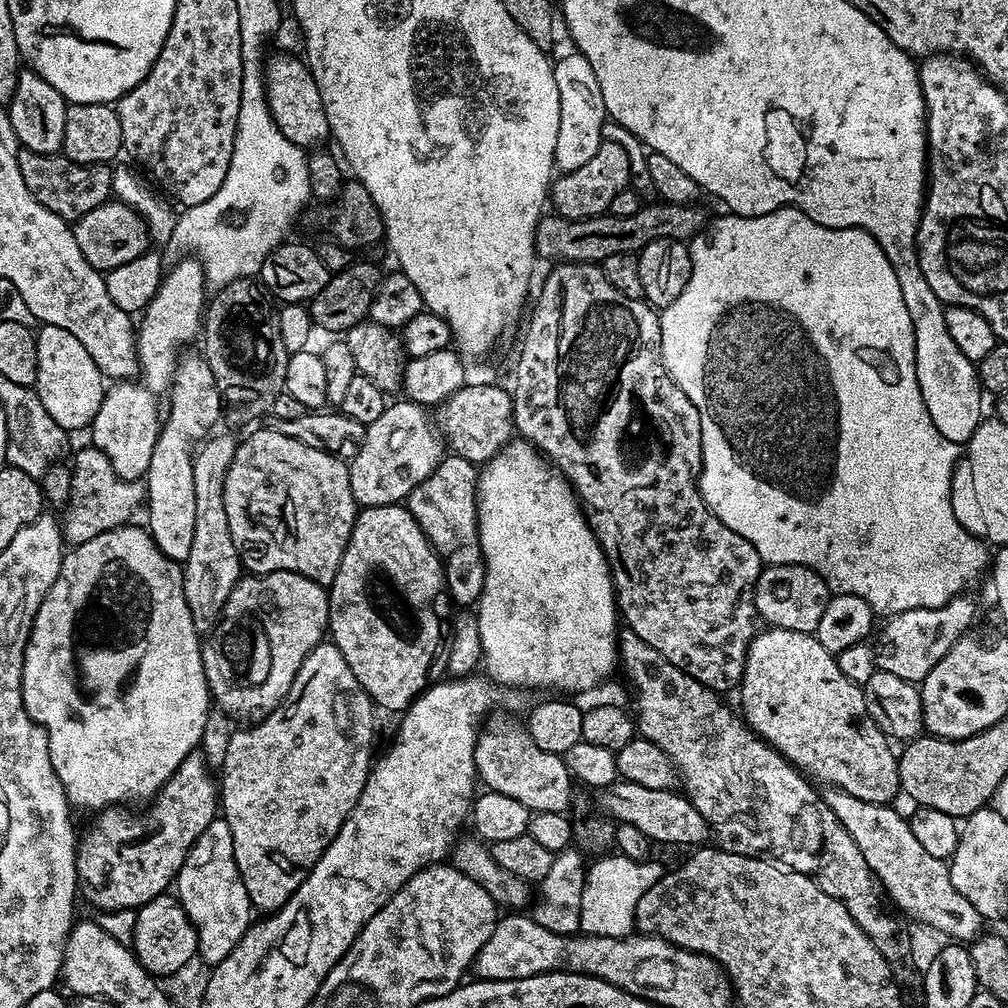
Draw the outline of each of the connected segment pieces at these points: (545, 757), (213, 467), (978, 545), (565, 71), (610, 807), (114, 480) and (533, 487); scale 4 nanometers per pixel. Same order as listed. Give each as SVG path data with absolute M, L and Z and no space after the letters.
M496 710L483 721L476 737L474 746L474 766L479 783L487 791L506 794L509 798L515 798L526 806L529 813L533 812L562 812L567 813L568 807L572 804L572 784L574 777L564 764L563 756L550 754L550 750L542 750L534 743L534 738L530 738L527 727L520 724L512 716Z
M232 430L215 431L209 435L193 455L194 466L194 537L190 554L183 563L183 593L194 618L197 631L209 631L216 624L235 584L242 576L240 555L226 522L224 498L225 475L237 452L239 437Z
M785 206L761 216L723 215L718 217L713 224L711 221L707 226L701 228L692 237L688 244L688 253L692 259L690 282L686 282L686 290L682 290L682 294L678 294L678 298L674 298L674 302L659 313L660 333L662 334L662 362L666 366L670 378L683 390L686 398L690 398L690 402L694 402L694 406L700 415L702 462L700 463L698 483L706 506L723 524L730 526L730 530L734 530L734 534L742 534L742 538L746 538L746 542L750 542L754 546L754 550L758 550L761 561L765 565L797 564L798 566L806 566L823 578L829 593L858 594L858 598L866 598L866 602L872 607L873 613L880 615L881 612L881 617L887 618L896 615L897 612L905 612L906 610L937 608L946 602L950 602L967 589L964 587L983 568L985 571L989 567L990 548L981 537L972 536L959 524L958 518L955 517L954 510L951 508L952 472L962 455L962 448L961 445L950 442L950 438L942 438L942 434L938 434L934 422L930 422L926 402L922 402L922 390L918 390L918 374L914 362L914 322L910 322L910 313L906 310L906 302L902 302L902 286L898 286L898 274L894 270L894 266L886 258L882 246L878 246L878 242L869 232L864 232L861 228L827 228L811 220L807 214L800 212L795 206Z
M569 51L569 56L564 56L559 61L553 63L554 82L558 86L558 102L560 103L560 117L558 118L558 146L554 146L554 158L556 159L556 168L561 173L573 172L590 158L594 158L594 153L598 151L598 146L604 143L603 126L608 116L606 106L602 102L602 89L598 86L598 78L594 78L594 69L590 67L590 62L580 52Z
M628 780L610 784L599 789L599 811L613 821L634 826L634 830L642 830L642 834L649 841L660 844L692 844L700 846L709 839L710 829L706 818L694 810L688 797L679 791L667 788L666 790L650 790L647 786L638 786Z
M87 447L70 460L70 496L62 512L64 538L72 546L90 542L90 538L98 538L98 534L106 534L106 530L125 527L131 521L128 519L146 504L146 489L140 480L122 479L114 474L114 466L110 466L110 458L106 458L102 450Z
M513 438L509 440L507 446L500 449L500 452L496 456L492 457L487 464L479 469L478 479L476 481L476 499L480 545L482 546L482 554L484 555L484 585L482 586L482 594L478 601L478 607L475 609L475 614L478 618L478 631L482 633L482 650L484 651L482 668L485 668L483 671L500 686L503 686L503 684L510 684L514 688L561 688L561 690L564 691L561 693L564 694L572 694L568 692L584 692L587 688L592 688L595 684L602 683L612 671L617 671L618 668L618 609L616 607L616 587L612 584L612 571L608 565L606 554L602 550L602 546L598 542L595 532L593 532L591 526L588 525L585 509L582 507L576 493L573 492L572 485L568 483L566 477L560 475L559 471L557 471L547 459L542 458L541 453L534 445L528 443L528 441L523 438Z

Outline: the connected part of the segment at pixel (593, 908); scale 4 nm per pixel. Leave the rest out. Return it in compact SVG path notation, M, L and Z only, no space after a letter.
M619 852L597 857L587 867L580 907L579 931L596 937L624 937L635 929L638 901L664 876L666 866L651 860L634 860Z

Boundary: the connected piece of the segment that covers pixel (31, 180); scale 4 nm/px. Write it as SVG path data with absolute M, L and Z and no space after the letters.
M21 148L18 154L18 170L22 170L22 182L26 182L26 190L30 190L30 194L34 194L34 198L42 202L46 210L54 210L54 214L69 222L90 214L90 210L102 206L113 195L113 169L108 164L79 164L63 154L51 156Z

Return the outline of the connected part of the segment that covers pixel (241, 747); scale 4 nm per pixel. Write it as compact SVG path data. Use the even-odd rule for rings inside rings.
M321 642L306 654L293 685L277 708L264 720L237 727L233 731L230 746L226 746L226 762L218 776L218 804L222 809L222 818L230 826L230 838L234 838L234 862L238 866L238 874L246 886L246 894L257 913L276 912L296 893L298 886L302 886L302 882L318 862L318 858L322 858L326 846L330 846L338 830L342 830L342 822L346 822L350 810L354 810L362 794L362 786L366 786L366 778L374 763L372 738L376 734L375 714L377 715L371 698L366 694L366 690L362 690L358 678L354 678L354 670L346 666L346 658L342 658L342 650L338 650L338 646L331 642Z

